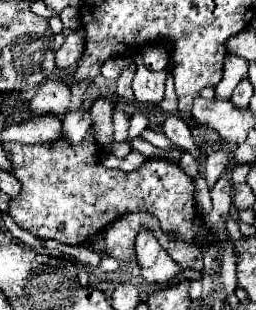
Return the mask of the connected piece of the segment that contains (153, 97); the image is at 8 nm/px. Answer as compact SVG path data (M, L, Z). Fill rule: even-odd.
M143 55L137 57L137 73L133 79L133 93L135 99L141 103L161 103L165 91L165 77L163 71L149 71L143 65Z

